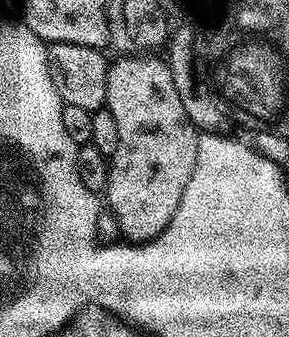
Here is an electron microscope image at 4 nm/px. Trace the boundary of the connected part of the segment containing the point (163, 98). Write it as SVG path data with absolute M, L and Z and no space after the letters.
M129 53L117 57L121 59L114 58L107 73L105 107L115 117L119 145L109 159L109 180L103 199L125 238L122 240L133 245L150 243L167 229L175 209L179 209L179 201L183 201L197 156L197 126L187 117L179 93L175 93L168 62L155 56Z

